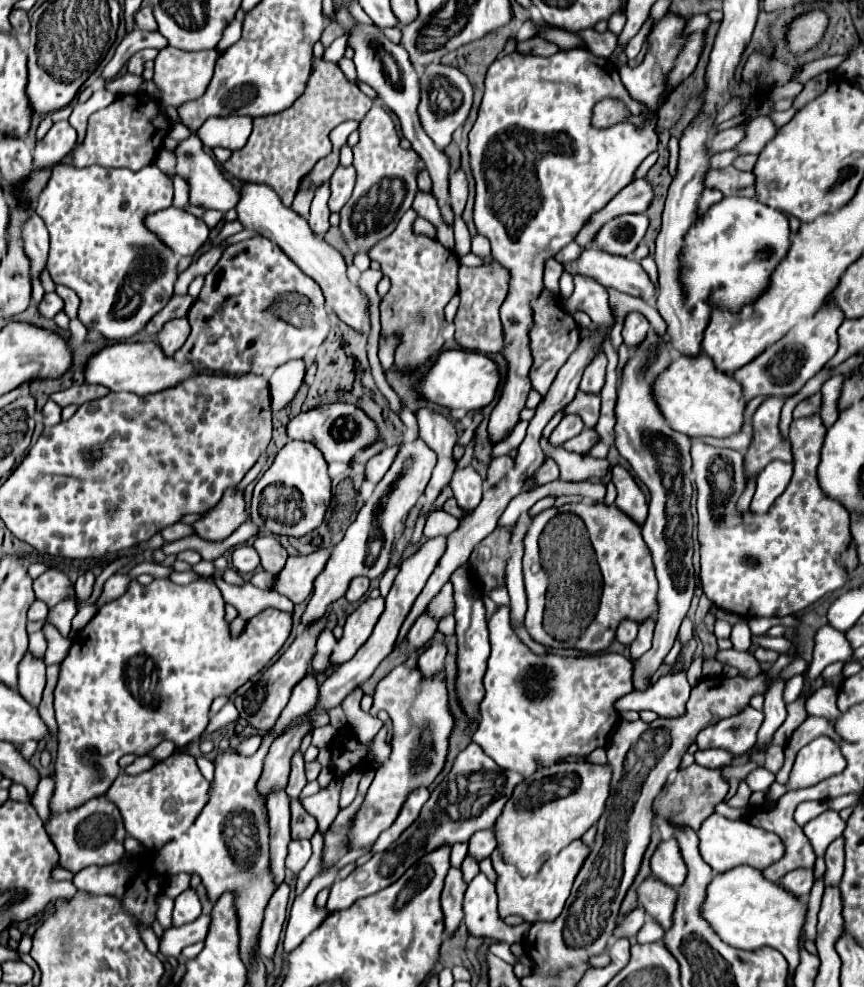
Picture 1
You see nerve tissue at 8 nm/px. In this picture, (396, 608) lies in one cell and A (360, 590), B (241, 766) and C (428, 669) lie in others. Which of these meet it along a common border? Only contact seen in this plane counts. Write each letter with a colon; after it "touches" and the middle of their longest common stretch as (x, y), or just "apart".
A: apart
B: touches (318, 702)
C: apart

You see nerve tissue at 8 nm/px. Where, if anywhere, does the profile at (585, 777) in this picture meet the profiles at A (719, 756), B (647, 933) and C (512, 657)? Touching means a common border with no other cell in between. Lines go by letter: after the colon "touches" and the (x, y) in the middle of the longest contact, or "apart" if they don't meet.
A: apart
B: apart
C: touches (545, 767)

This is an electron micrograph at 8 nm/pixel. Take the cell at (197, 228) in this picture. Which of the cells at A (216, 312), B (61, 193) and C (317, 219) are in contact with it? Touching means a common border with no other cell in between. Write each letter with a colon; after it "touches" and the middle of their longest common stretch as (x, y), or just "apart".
A: apart
B: touches (155, 233)
C: apart

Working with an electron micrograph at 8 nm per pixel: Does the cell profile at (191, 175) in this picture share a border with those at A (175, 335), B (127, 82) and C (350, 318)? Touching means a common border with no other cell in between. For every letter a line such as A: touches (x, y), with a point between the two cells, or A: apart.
A: apart
B: apart
C: touches (237, 199)

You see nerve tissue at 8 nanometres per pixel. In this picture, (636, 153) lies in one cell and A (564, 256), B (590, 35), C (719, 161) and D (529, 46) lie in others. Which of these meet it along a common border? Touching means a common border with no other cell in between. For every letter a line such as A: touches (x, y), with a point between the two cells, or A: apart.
A: touches (562, 248)
B: touches (593, 53)
C: apart
D: touches (536, 54)

